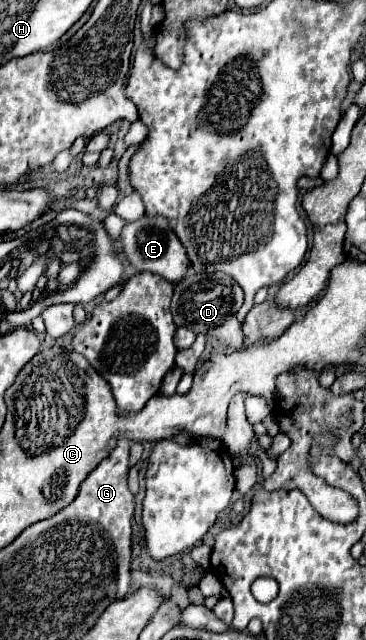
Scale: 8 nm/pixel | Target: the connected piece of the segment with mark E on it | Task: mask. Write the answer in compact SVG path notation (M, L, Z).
M143 215L141 219L127 223L121 231L121 245L123 251L129 259L129 263L137 269L137 271L151 271L161 275L163 279L167 279L169 283L179 283L187 271L189 259L185 255L185 247L179 241L179 237L173 233L169 221L165 217L149 217Z

